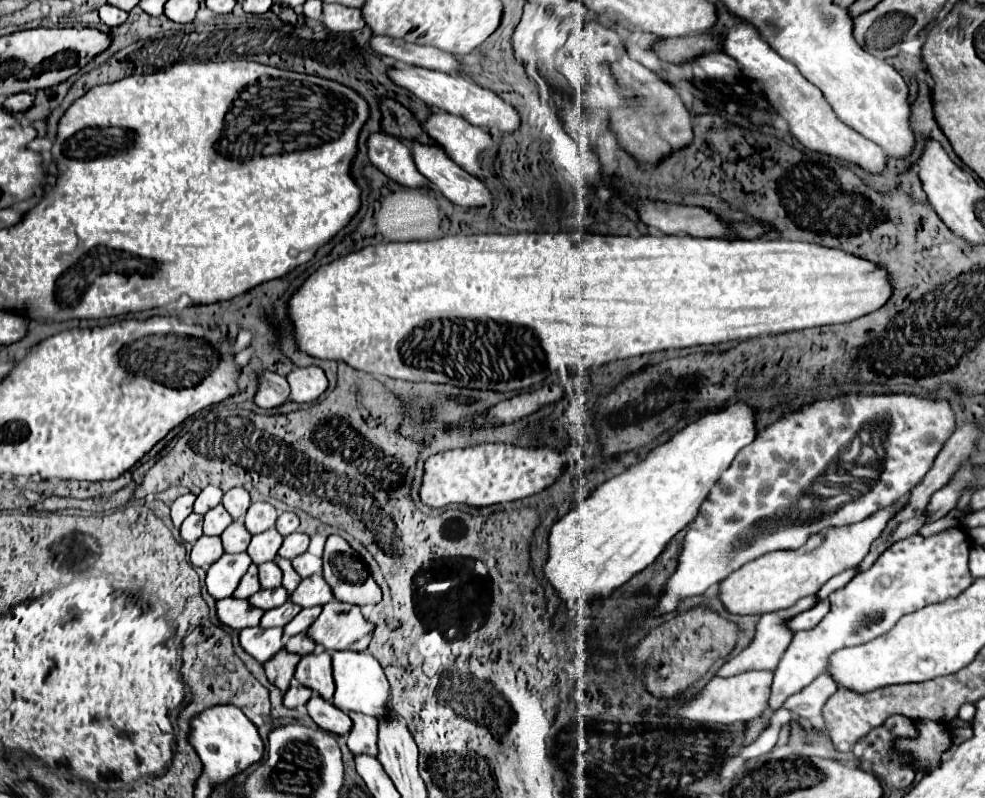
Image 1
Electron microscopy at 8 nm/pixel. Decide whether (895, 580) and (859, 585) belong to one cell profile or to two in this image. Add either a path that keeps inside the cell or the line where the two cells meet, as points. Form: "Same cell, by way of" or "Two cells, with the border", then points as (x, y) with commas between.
Same cell, by way of (886, 598), (870, 597)

